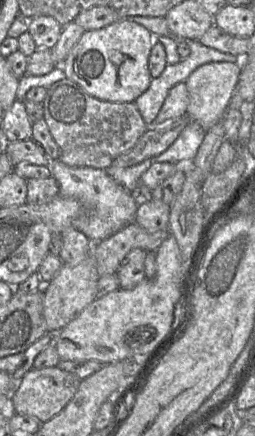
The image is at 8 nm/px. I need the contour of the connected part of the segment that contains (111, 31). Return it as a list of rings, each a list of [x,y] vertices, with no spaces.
[[[121,18],[100,29],[85,31],[61,63],[66,78],[99,100],[134,102],[151,83],[149,55],[154,38],[144,26],[127,18]]]

